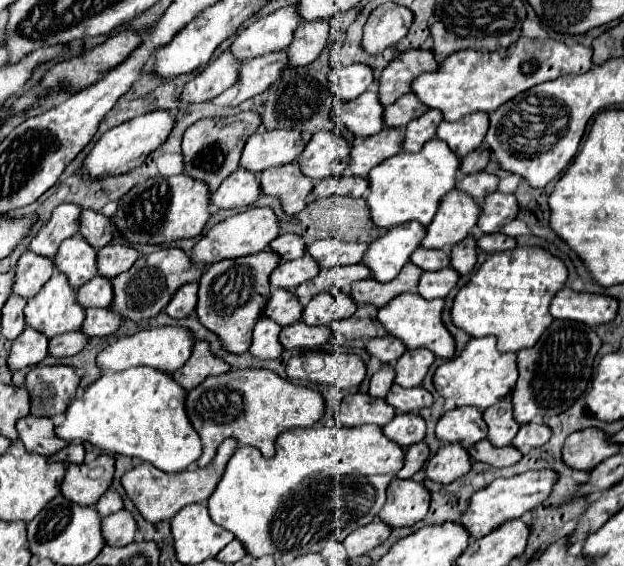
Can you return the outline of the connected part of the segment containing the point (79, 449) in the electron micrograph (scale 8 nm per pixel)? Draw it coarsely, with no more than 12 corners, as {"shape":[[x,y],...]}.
{"shape":[[69,443],[47,461],[83,463],[85,449],[79,443]]}

